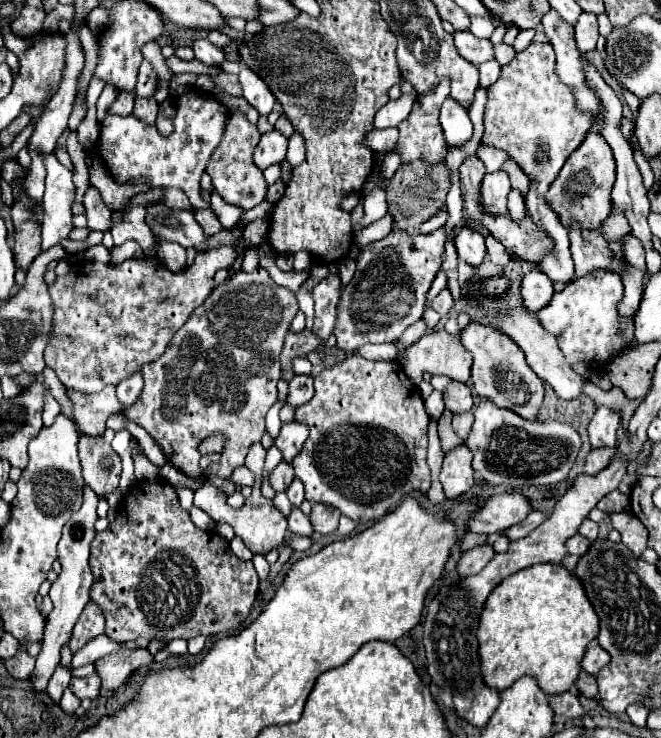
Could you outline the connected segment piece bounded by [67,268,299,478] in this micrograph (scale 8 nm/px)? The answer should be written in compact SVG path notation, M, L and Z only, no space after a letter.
M263 268L251 274L235 274L215 288L191 314L173 336L165 354L143 366L145 386L135 404L121 406L115 386L105 386L97 394L67 390L67 398L73 404L71 420L81 434L95 436L105 432L105 422L111 414L123 410L131 422L147 430L167 460L191 478L205 476L205 472L199 472L199 442L209 432L221 430L227 434L225 454L209 466L209 472L227 478L233 468L245 464L249 446L265 434L265 414L277 400L283 338L297 310L295 294L277 286Z

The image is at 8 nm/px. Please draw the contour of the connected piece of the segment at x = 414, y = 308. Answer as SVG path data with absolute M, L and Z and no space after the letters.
M443 228L425 236L411 236L403 230L393 230L383 240L365 246L357 258L357 272L353 280L343 286L337 304L337 322L333 330L337 348L343 352L355 352L369 342L395 342L407 326L415 324L425 310L427 292L441 268L443 246Z

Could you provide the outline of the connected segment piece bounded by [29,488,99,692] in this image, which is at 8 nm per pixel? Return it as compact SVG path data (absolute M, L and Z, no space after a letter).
M85 488L85 498L83 498L83 506L77 514L73 514L73 518L65 524L63 528L63 538L59 542L59 562L63 566L57 582L51 586L49 590L49 598L53 602L53 610L45 616L45 630L43 630L43 638L41 638L41 652L37 656L37 664L35 670L29 676L31 682L31 690L33 692L45 692L49 678L53 676L59 660L61 660L61 648L69 642L73 626L79 618L79 614L83 612L83 608L87 606L89 598L89 590L93 586L93 574L89 570L89 546L95 538L95 520L97 520L97 502L99 496L93 494L93 490Z

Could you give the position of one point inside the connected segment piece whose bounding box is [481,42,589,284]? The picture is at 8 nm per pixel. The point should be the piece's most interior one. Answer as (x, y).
(529, 115)

